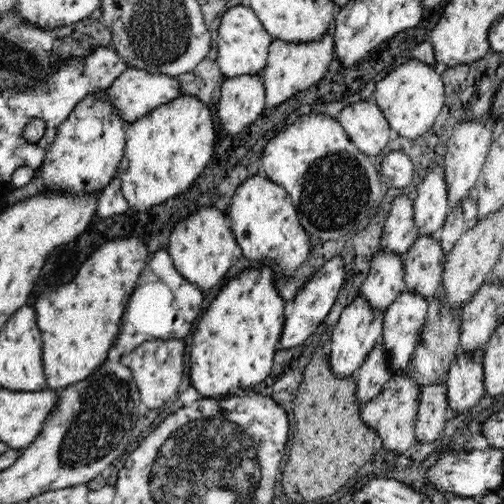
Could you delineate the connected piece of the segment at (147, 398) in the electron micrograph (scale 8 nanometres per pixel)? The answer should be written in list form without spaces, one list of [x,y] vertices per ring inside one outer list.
[[[158,339],[146,341],[129,353],[128,369],[133,374],[134,383],[139,391],[140,402],[146,404],[150,410],[160,408],[170,396],[177,393],[183,378],[184,352],[186,352],[186,344],[182,339]]]

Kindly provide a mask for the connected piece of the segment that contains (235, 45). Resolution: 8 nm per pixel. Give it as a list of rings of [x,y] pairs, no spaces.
[[[236,6],[230,8],[222,16],[222,24],[218,28],[217,63],[226,79],[242,75],[258,75],[266,66],[269,46],[273,38],[266,31],[251,8]]]

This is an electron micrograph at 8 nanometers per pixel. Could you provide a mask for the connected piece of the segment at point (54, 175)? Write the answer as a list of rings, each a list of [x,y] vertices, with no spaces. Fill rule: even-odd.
[[[106,88],[96,90],[90,97],[82,98],[72,108],[68,118],[59,126],[54,142],[45,154],[41,167],[42,190],[65,192],[95,192],[106,188],[123,160],[126,146],[125,122],[111,103]]]

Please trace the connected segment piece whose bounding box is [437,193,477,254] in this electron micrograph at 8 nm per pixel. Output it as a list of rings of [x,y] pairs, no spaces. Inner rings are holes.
[[[476,194],[468,195],[459,207],[449,211],[443,227],[438,232],[437,239],[442,251],[448,254],[456,241],[471,228],[475,227],[476,220]]]

